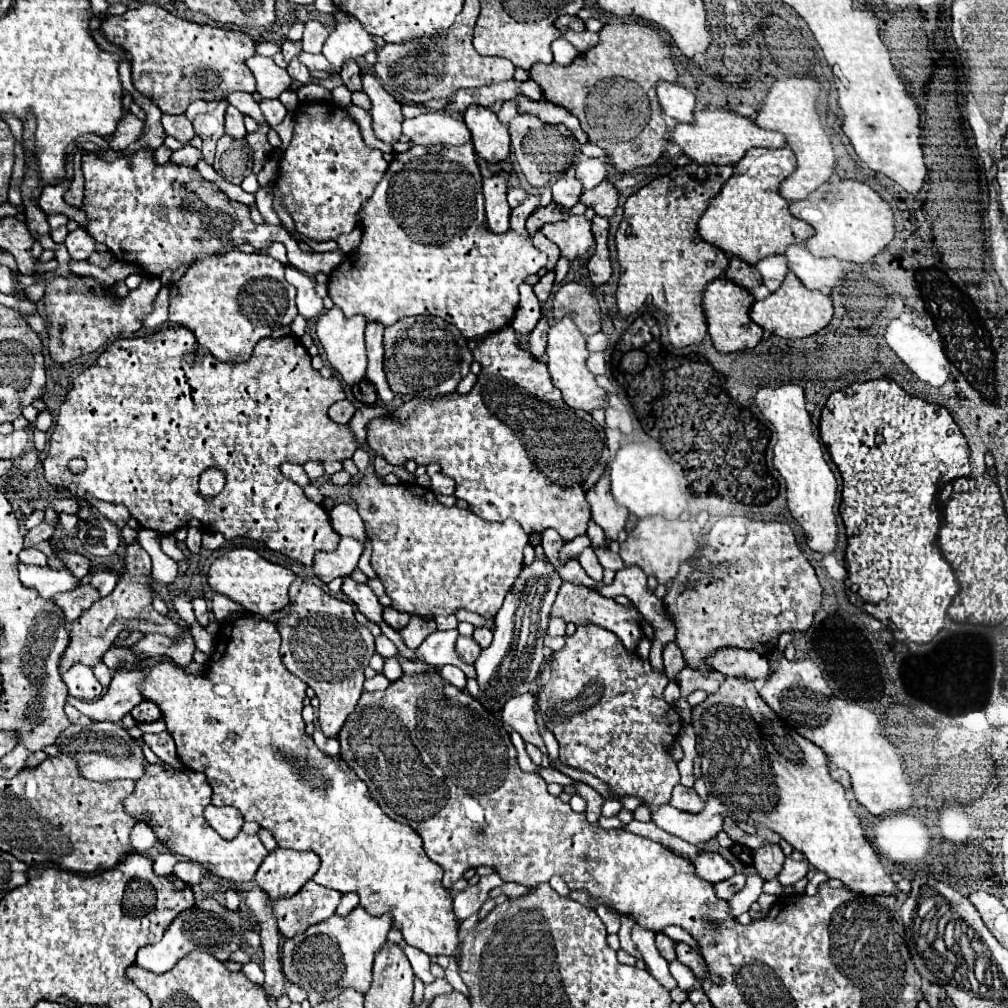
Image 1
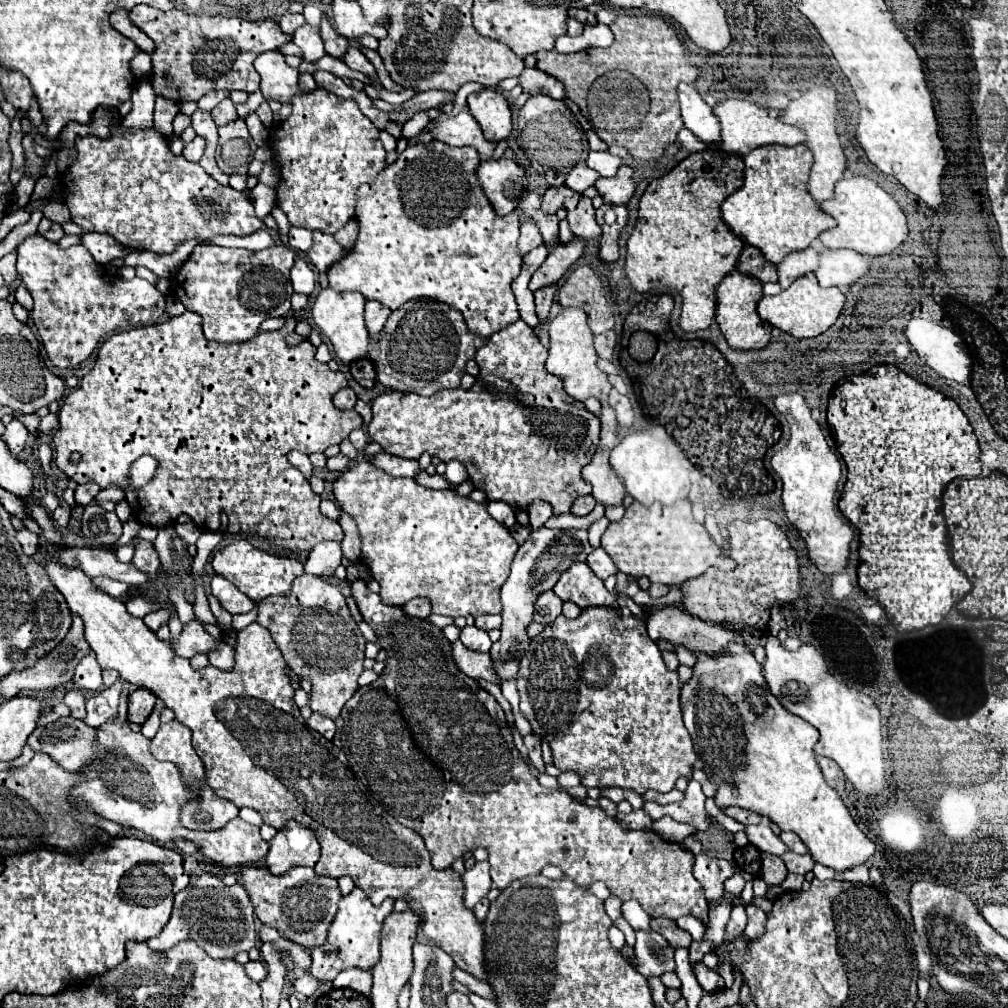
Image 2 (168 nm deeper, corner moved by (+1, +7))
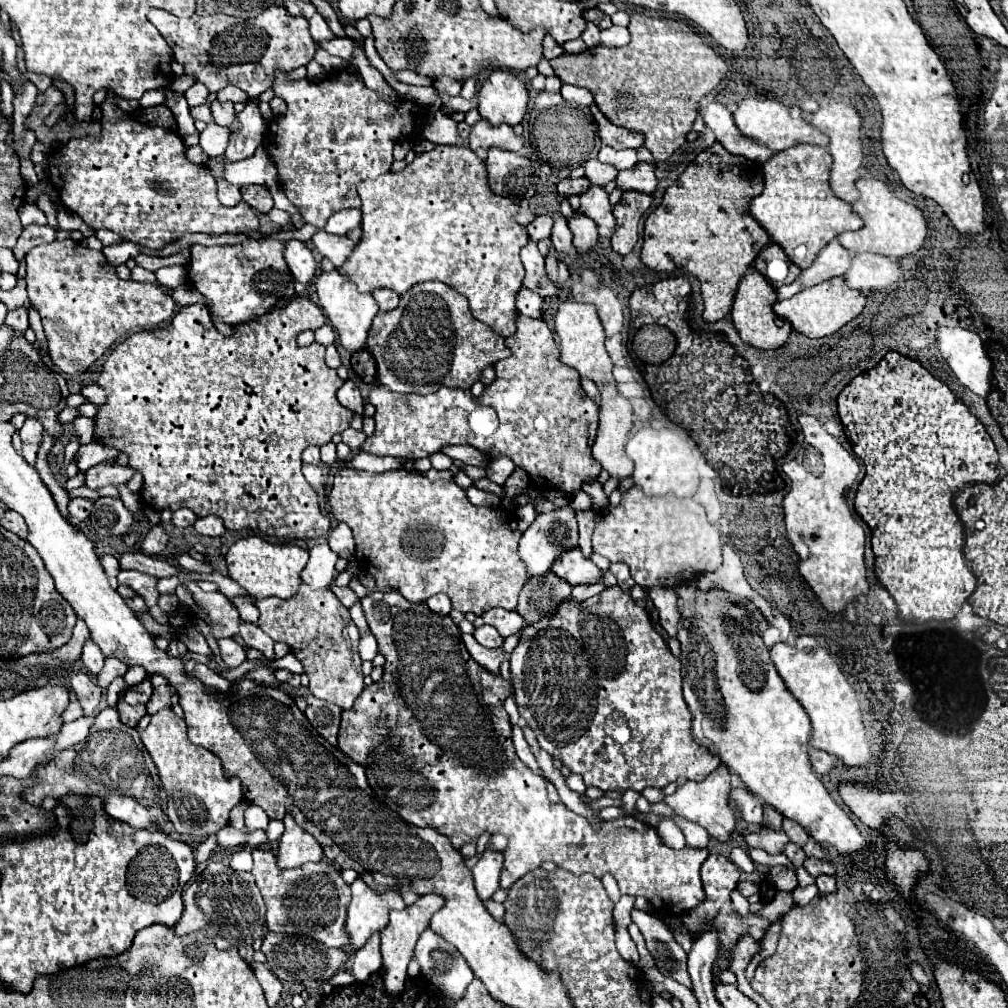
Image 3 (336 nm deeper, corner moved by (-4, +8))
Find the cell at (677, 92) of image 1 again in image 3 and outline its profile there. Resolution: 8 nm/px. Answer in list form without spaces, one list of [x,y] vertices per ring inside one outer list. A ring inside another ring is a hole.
[[[707,103],[699,107],[699,115],[703,117],[705,125],[715,133],[717,141],[731,153],[731,155],[743,155],[745,159],[765,163],[775,151],[765,149],[765,145],[757,145],[753,141],[747,141],[747,137],[741,137],[739,129],[733,123],[731,111],[723,107],[721,103]]]

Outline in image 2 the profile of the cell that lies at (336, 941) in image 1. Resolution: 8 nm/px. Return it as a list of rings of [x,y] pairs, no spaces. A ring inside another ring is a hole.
[[[354,888],[350,894],[346,894],[338,904],[338,914],[328,930],[328,940],[322,946],[310,950],[310,954],[312,954],[310,974],[314,978],[318,978],[320,982],[326,982],[326,980],[334,980],[346,968],[354,968],[354,966],[362,968],[362,970],[374,968],[376,962],[380,960],[378,950],[380,950],[382,920],[392,910],[394,910],[392,898],[384,900],[380,906],[374,906],[360,888]]]

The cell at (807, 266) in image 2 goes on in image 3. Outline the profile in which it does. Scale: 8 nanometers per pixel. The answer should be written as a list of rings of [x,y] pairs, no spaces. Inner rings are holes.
[[[833,239],[827,247],[821,249],[821,253],[815,257],[811,267],[801,271],[799,275],[801,287],[813,287],[821,281],[843,275],[845,269],[849,267],[849,261],[851,261],[851,253],[837,239]]]

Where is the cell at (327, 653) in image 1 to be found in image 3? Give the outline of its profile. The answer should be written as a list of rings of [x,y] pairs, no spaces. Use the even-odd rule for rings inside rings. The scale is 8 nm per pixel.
[[[301,583],[291,599],[265,597],[255,601],[261,617],[257,621],[273,641],[291,647],[291,653],[301,661],[303,673],[309,677],[309,691],[323,701],[335,703],[341,709],[351,709],[363,689],[363,671],[359,657],[359,629],[349,617],[349,609],[335,597],[331,589],[313,589]]]

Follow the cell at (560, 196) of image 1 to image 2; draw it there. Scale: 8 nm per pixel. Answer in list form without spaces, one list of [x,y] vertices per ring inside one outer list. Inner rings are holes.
[[[578,164],[578,166],[574,166],[574,168],[568,172],[568,176],[566,176],[566,186],[570,186],[572,190],[576,190],[576,192],[582,194],[586,188],[594,186],[594,182],[596,182],[598,176],[600,176],[600,174],[596,174],[596,170],[588,168],[586,164]]]

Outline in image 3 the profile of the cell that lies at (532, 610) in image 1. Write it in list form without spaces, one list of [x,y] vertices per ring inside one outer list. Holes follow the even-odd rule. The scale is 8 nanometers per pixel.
[[[563,507],[559,511],[537,515],[537,519],[529,525],[529,529],[523,533],[519,541],[519,557],[527,567],[527,575],[537,577],[537,575],[549,573],[559,555],[577,547],[579,547],[579,531],[577,531],[575,513],[571,507]]]

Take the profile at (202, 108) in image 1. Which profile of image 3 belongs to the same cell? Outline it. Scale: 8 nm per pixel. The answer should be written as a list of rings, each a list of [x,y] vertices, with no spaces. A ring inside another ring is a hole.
[[[227,85],[225,89],[221,89],[221,91],[217,93],[217,101],[219,101],[219,103],[225,103],[225,101],[231,101],[231,103],[237,103],[237,101],[247,103],[247,101],[249,101],[249,95],[247,95],[245,91],[241,91],[239,87]]]

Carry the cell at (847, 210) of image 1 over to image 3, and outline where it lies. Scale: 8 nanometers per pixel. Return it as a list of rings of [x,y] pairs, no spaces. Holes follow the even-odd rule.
[[[859,179],[857,189],[861,195],[855,203],[851,203],[851,207],[853,207],[853,213],[857,213],[863,219],[863,227],[857,231],[845,231],[837,235],[837,241],[847,251],[851,253],[869,251],[869,253],[879,253],[885,257],[901,259],[909,253],[915,253],[923,245],[927,237],[927,225],[925,225],[923,213],[917,207],[897,199],[887,189],[887,185],[879,179]]]

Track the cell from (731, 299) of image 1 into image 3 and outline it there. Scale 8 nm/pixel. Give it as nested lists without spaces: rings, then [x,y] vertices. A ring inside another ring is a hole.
[[[753,271],[741,277],[737,291],[735,291],[735,301],[731,307],[731,319],[733,325],[737,329],[737,333],[741,335],[741,339],[757,349],[779,349],[789,333],[791,333],[791,325],[789,323],[781,323],[777,325],[777,315],[773,313],[773,303],[777,301],[777,293],[775,289],[765,281],[765,277],[761,277],[761,273]]]

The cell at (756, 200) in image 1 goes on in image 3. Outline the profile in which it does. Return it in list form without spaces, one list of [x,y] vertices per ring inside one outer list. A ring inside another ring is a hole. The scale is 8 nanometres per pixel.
[[[797,145],[797,147],[789,147],[785,151],[779,151],[763,163],[765,189],[761,195],[753,197],[749,203],[749,215],[769,233],[773,243],[783,247],[789,261],[795,263],[799,269],[807,269],[813,263],[813,257],[817,257],[819,249],[823,249],[831,239],[835,239],[837,233],[855,231],[861,227],[861,219],[851,211],[851,205],[837,199],[831,193],[829,181],[827,181],[829,165],[831,165],[831,157],[825,147]]]

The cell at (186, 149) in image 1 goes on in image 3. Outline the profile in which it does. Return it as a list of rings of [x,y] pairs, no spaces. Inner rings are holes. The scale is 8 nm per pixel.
[[[209,123],[205,127],[205,131],[201,131],[201,143],[199,147],[203,149],[203,153],[211,159],[221,157],[225,153],[225,145],[229,139],[229,129],[217,125],[217,123]]]

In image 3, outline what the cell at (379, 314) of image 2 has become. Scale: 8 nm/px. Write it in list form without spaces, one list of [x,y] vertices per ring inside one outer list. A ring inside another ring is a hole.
[[[377,289],[377,291],[373,293],[373,297],[375,297],[375,301],[379,303],[379,311],[381,311],[381,313],[393,311],[393,309],[397,307],[397,303],[399,303],[399,295],[395,295],[393,291],[387,291],[387,289]]]

